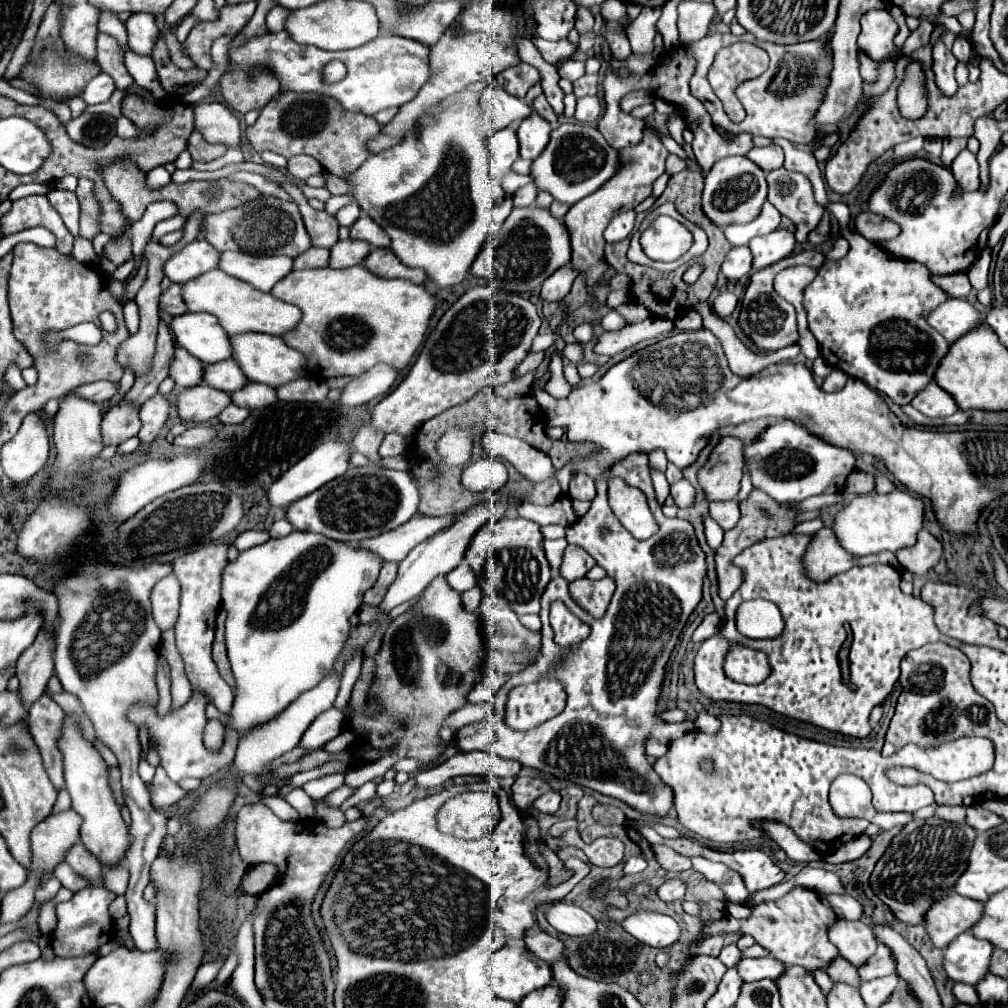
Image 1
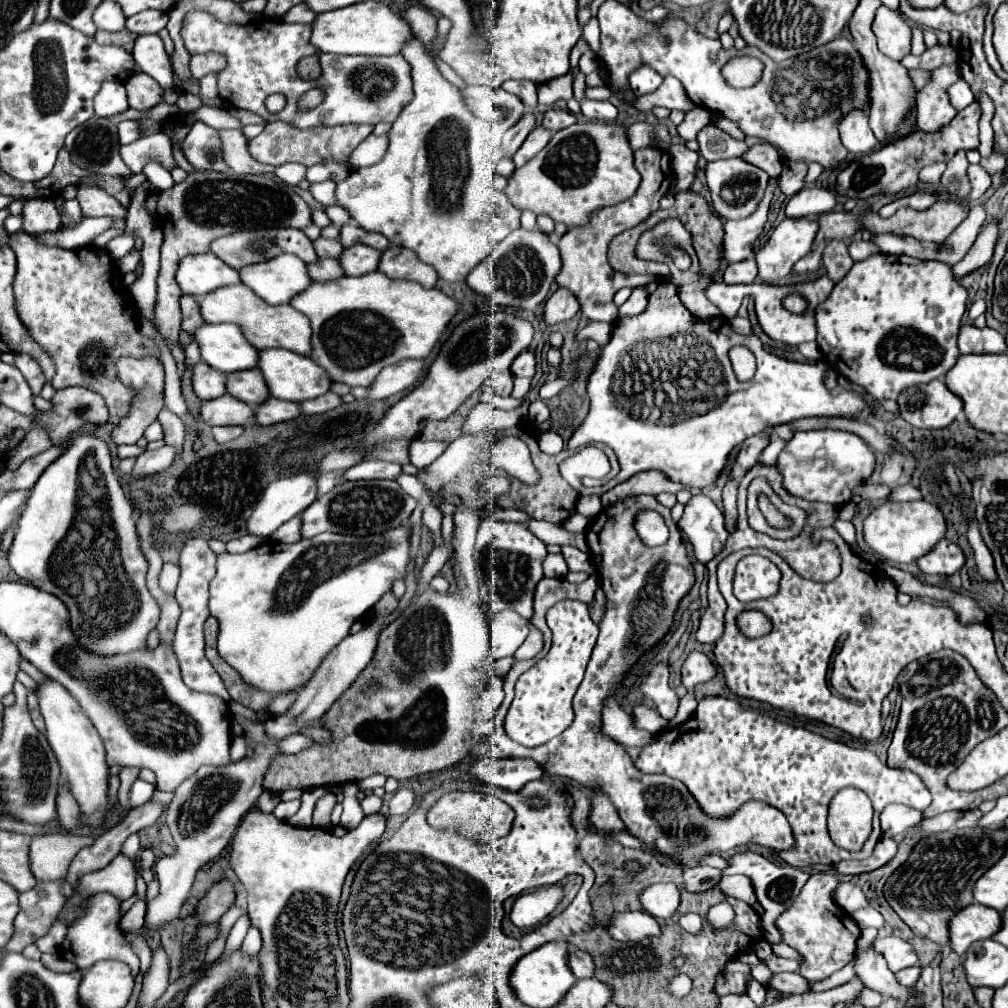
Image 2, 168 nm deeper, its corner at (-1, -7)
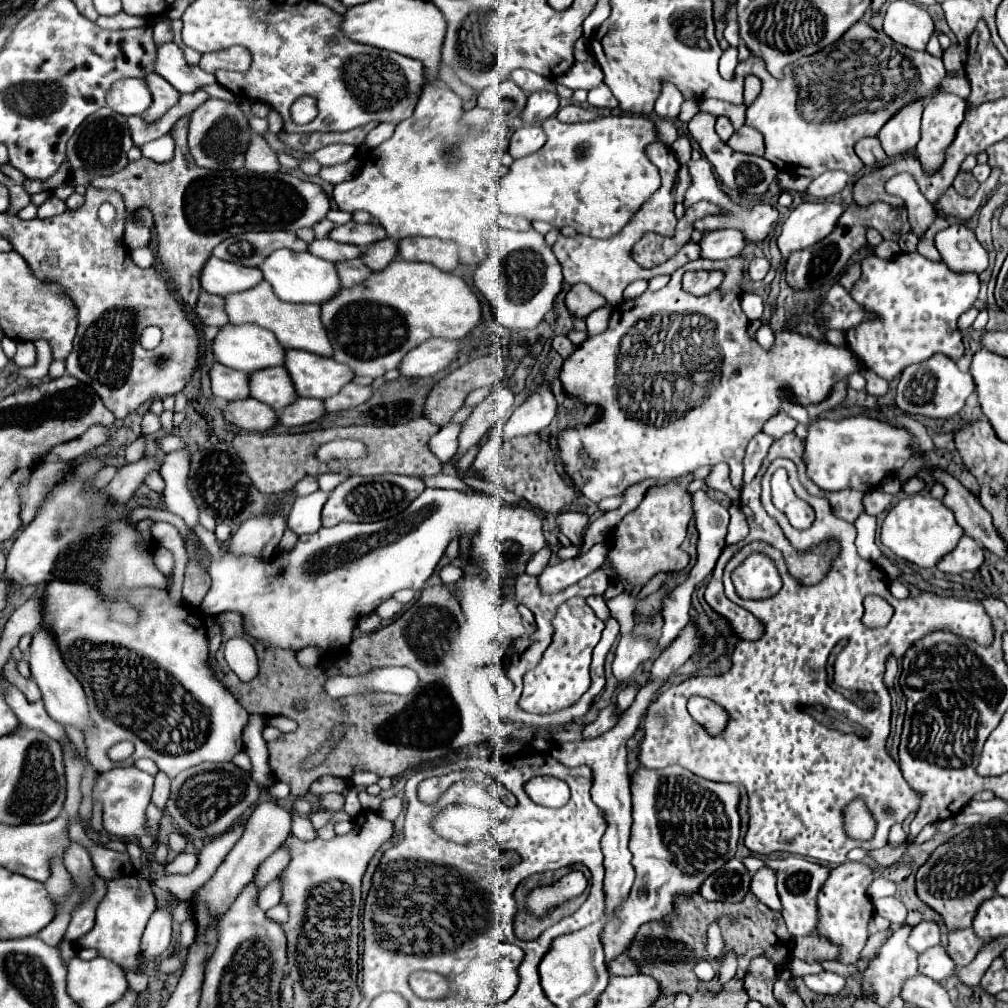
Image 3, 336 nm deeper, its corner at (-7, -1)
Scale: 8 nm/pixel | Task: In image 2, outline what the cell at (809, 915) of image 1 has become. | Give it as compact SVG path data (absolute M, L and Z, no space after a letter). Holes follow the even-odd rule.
M828 871L814 873L808 879L808 883L802 887L798 899L776 921L784 943L796 949L804 957L800 965L800 973L812 983L822 981L832 973L836 973L838 969L842 969L854 957L856 939L860 937L860 929L856 921L834 899L834 891L838 883L840 879L836 873L828 873Z

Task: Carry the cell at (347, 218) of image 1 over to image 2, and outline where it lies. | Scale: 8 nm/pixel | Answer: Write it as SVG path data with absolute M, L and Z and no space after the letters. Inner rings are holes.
M334 181L314 183L314 185L310 185L310 193L322 205L336 205L336 201L334 201L334 185L336 185Z

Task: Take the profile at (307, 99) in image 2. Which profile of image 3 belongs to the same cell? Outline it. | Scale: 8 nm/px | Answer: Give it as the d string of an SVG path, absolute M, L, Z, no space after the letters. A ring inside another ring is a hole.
M309 96L300 97L300 99L294 103L294 113L298 115L298 117L292 117L296 123L300 123L300 125L309 123L318 114L316 101Z

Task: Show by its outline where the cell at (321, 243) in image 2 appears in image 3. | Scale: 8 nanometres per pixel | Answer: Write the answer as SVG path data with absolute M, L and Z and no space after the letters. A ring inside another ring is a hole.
M330 237L326 239L316 239L310 243L310 253L320 257L320 259L326 259L326 261L340 261L340 259L354 259L358 257L362 251L362 247L356 247L356 245L344 245L344 243L338 243L338 241L332 241Z

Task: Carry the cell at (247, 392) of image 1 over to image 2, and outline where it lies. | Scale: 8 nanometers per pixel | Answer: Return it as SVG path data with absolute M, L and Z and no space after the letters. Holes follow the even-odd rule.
M270 397L266 403L262 403L256 409L256 423L258 425L276 425L276 423L282 423L282 421L292 421L300 413L302 411L300 411L298 403Z

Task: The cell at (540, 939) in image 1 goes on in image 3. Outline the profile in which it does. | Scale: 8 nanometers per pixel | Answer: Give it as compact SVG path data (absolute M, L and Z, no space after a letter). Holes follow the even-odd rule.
M626 955L614 957L610 961L610 965L606 965L606 969L608 969L608 975L632 975L632 973L636 973L636 965L632 961L628 961Z

